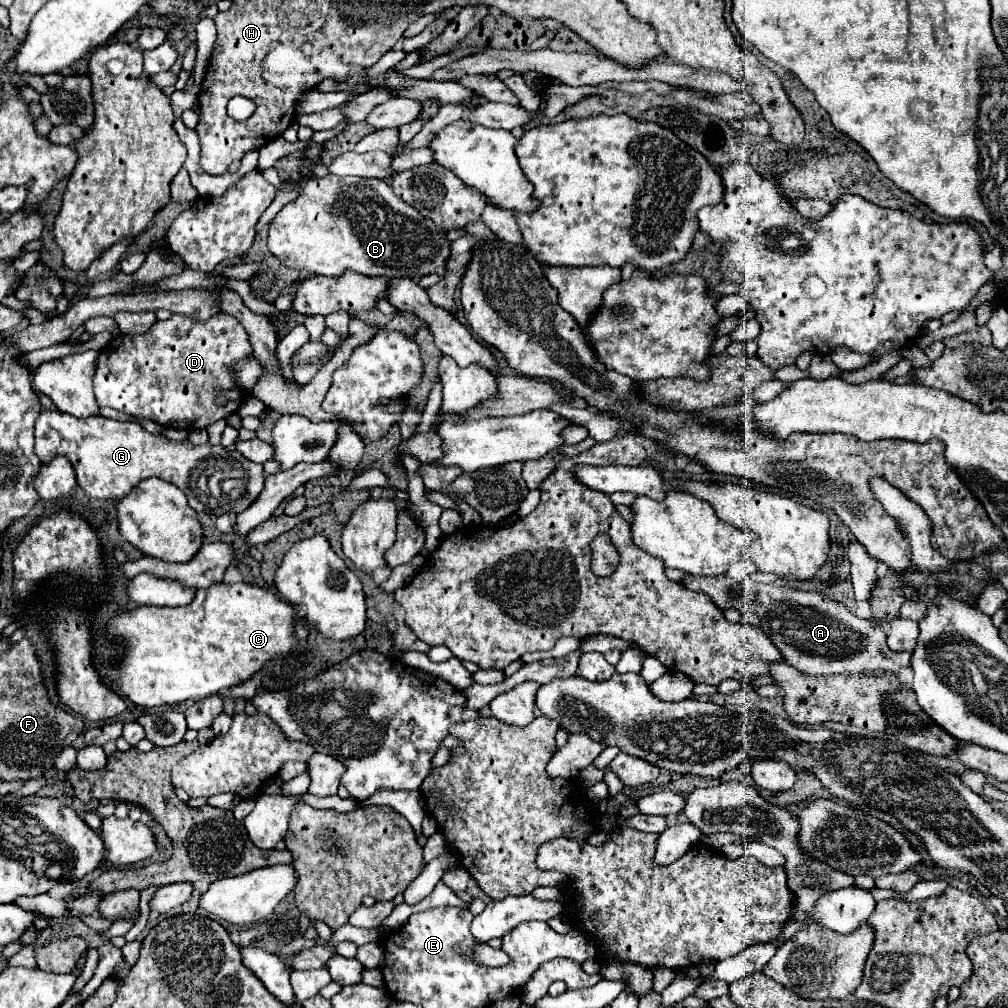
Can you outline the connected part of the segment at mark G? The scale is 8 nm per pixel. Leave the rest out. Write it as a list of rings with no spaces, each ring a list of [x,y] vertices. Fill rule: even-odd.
[[[43,410],[35,422],[37,456],[43,464],[53,460],[55,454],[67,456],[77,474],[77,484],[91,498],[117,498],[127,496],[141,480],[161,478],[181,488],[195,512],[223,516],[227,512],[241,514],[249,508],[263,490],[265,472],[263,464],[255,464],[241,456],[235,448],[213,444],[195,446],[189,440],[171,442],[161,434],[149,434],[139,424],[119,422],[105,416],[75,418],[63,412]],[[201,464],[201,472],[193,472]]]

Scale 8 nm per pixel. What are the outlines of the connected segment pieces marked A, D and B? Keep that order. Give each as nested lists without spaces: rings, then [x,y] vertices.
[[[687,576],[681,580],[681,584],[693,592],[707,594],[713,604],[717,604],[721,610],[737,608],[739,612],[753,610],[761,618],[761,630],[777,644],[787,664],[793,664],[799,672],[811,674],[811,676],[831,676],[831,674],[861,674],[861,672],[899,672],[901,668],[909,666],[909,654],[897,654],[887,646],[885,630],[881,626],[873,626],[869,620],[857,618],[853,612],[849,612],[843,604],[819,594],[819,592],[801,592],[791,588],[779,588],[771,584],[759,584],[759,582],[737,582],[729,576]]]
[[[217,312],[209,320],[193,320],[189,316],[171,314],[169,320],[157,320],[145,336],[115,336],[97,358],[93,390],[99,406],[109,406],[133,416],[159,422],[165,428],[197,430],[235,414],[247,392],[237,384],[233,364],[253,356],[249,336],[241,322],[225,312]]]
[[[325,176],[325,178],[307,178],[307,180],[301,180],[301,182],[289,182],[291,186],[299,186],[301,188],[301,196],[293,202],[289,202],[287,206],[283,206],[283,210],[275,216],[275,220],[271,222],[271,228],[269,228],[269,250],[273,256],[277,256],[285,266],[289,268],[305,268],[305,270],[311,270],[315,274],[323,274],[323,276],[341,276],[345,270],[353,270],[357,274],[363,274],[363,276],[383,276],[383,278],[411,278],[415,282],[419,282],[423,276],[427,274],[433,274],[437,270],[443,270],[445,268],[445,262],[451,254],[451,242],[447,240],[447,232],[437,228],[433,224],[433,220],[421,216],[413,206],[405,204],[401,198],[397,198],[391,190],[391,186],[385,182],[385,180],[375,180],[375,178],[341,178],[341,176]]]

